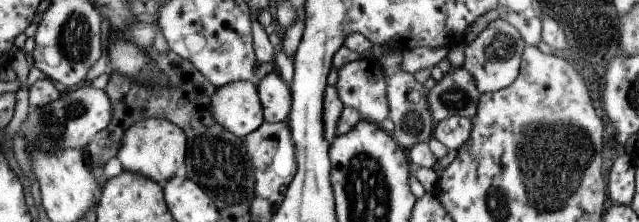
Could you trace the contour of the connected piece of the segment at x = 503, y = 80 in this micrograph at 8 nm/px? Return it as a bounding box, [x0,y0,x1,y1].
[461,17,524,95]

